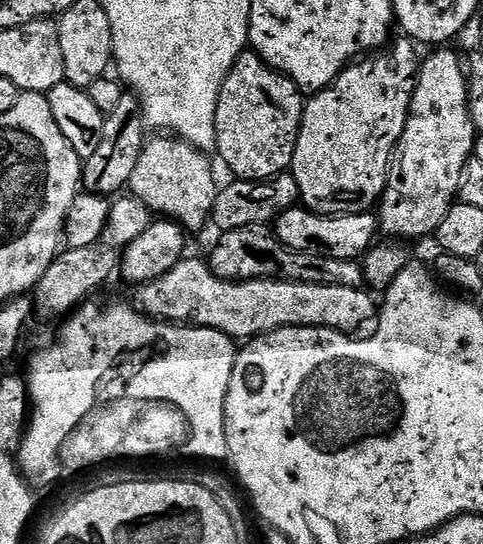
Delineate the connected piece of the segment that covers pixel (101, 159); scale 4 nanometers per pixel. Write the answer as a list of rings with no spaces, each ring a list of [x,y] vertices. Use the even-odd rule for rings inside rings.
[[[133,92],[123,93],[116,112],[108,116],[104,144],[96,148],[96,156],[85,159],[82,168],[82,186],[85,193],[114,196],[125,191],[132,180],[132,172],[136,169],[136,160],[140,160],[147,141],[148,127],[146,119],[142,117],[142,105],[138,96]]]

